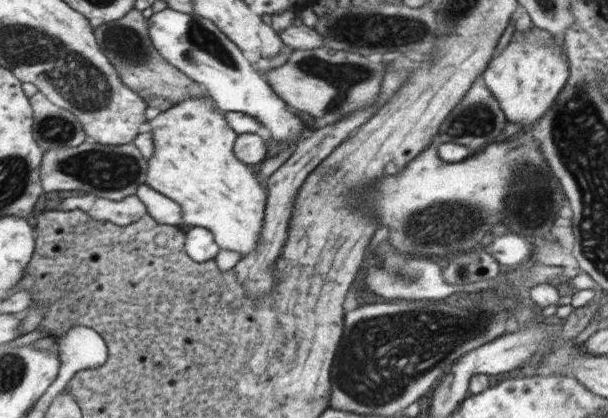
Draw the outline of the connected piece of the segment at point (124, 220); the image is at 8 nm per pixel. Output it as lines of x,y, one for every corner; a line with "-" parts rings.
129,195
121,200
97,198
88,212
91,220
111,221
119,226
127,226
148,214
143,202
137,196

